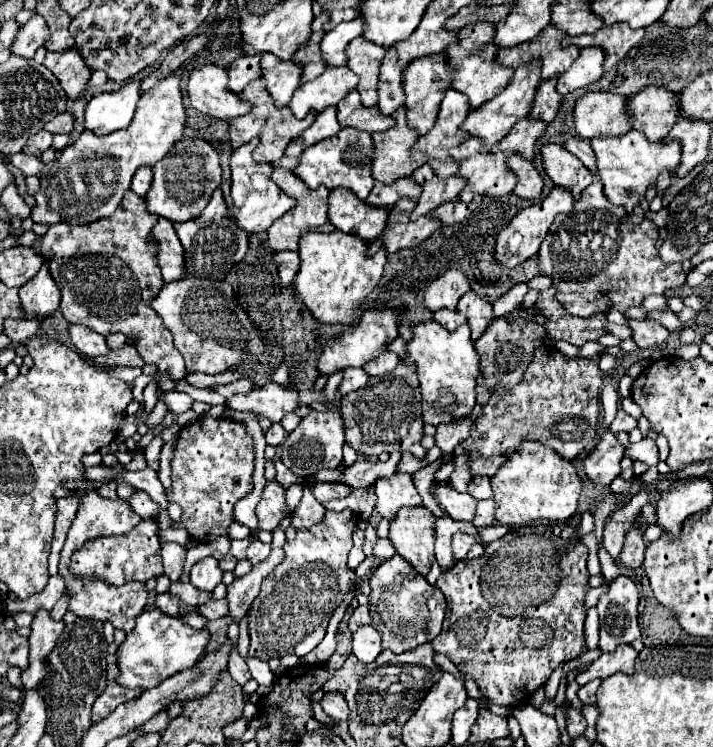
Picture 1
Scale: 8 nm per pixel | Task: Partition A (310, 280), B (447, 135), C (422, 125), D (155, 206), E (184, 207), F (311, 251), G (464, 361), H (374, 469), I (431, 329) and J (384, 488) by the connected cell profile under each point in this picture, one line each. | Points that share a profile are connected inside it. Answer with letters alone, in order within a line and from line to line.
A F
B
C
D E
G I
H
J

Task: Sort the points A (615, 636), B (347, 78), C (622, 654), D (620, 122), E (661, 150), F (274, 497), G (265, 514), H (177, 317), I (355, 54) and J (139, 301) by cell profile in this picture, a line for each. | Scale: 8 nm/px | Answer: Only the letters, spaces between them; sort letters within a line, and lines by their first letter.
A
B
C
D
E
F G
H
I
J

